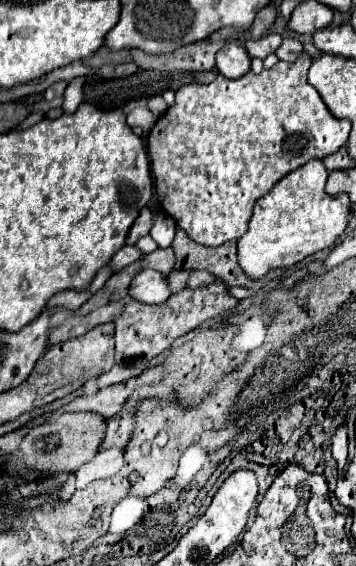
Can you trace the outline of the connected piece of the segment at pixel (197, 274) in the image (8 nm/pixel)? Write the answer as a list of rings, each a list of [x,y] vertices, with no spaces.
[[[192,271],[190,279],[188,279],[188,287],[190,289],[198,289],[198,287],[204,287],[204,285],[210,285],[212,281],[218,281],[214,273],[208,273],[208,271]]]

